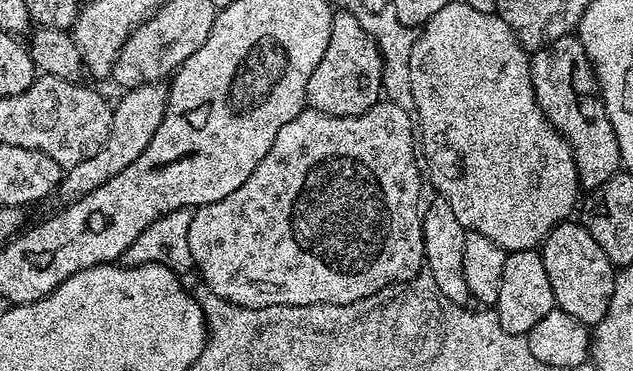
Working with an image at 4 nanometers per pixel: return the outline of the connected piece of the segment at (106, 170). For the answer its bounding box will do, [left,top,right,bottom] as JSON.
[59,84,169,199]

